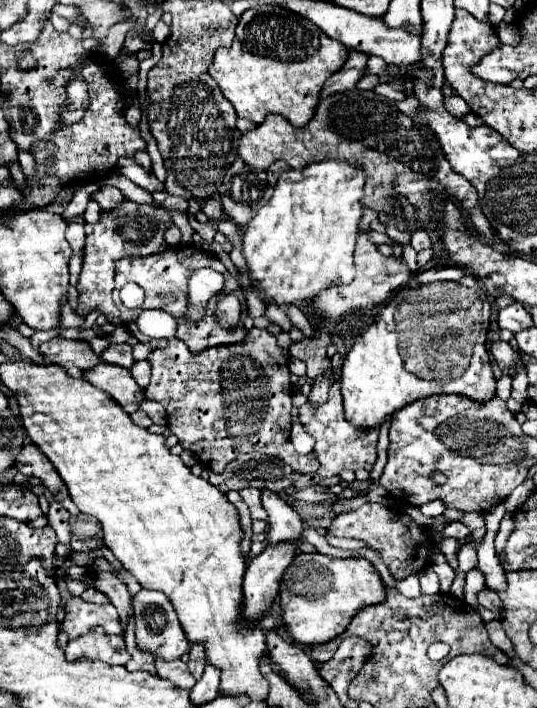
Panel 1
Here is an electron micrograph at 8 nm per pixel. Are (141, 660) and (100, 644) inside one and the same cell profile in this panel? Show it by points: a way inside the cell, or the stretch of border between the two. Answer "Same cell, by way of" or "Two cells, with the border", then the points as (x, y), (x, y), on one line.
Two cells, with the border (123, 637), (123, 639), (125, 640), (126, 650), (128, 654), (130, 654), (131, 656), (131, 660), (125, 666)

